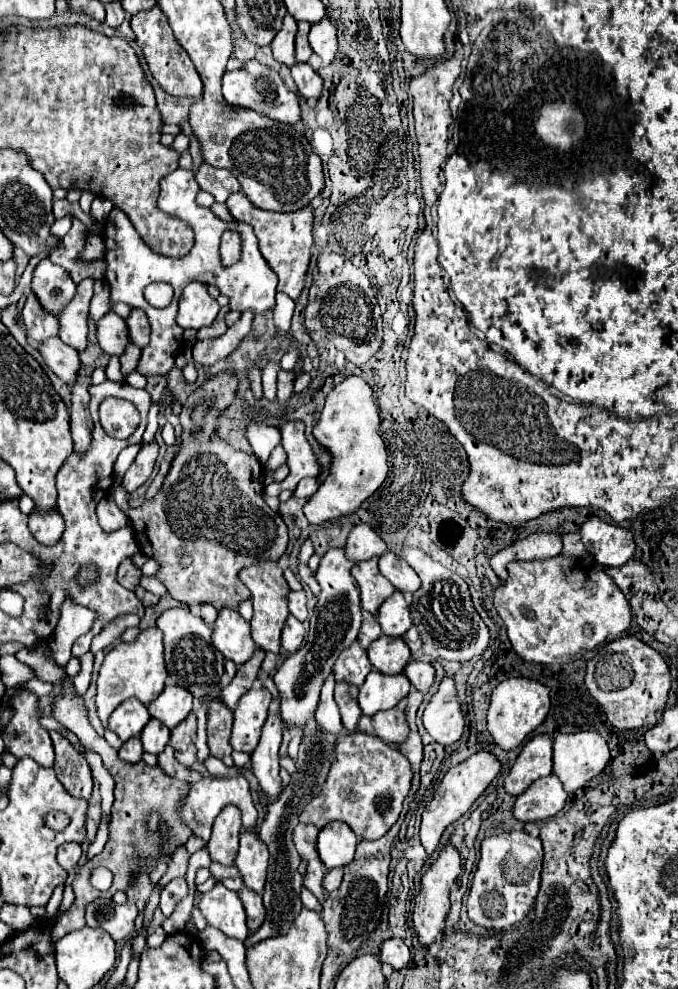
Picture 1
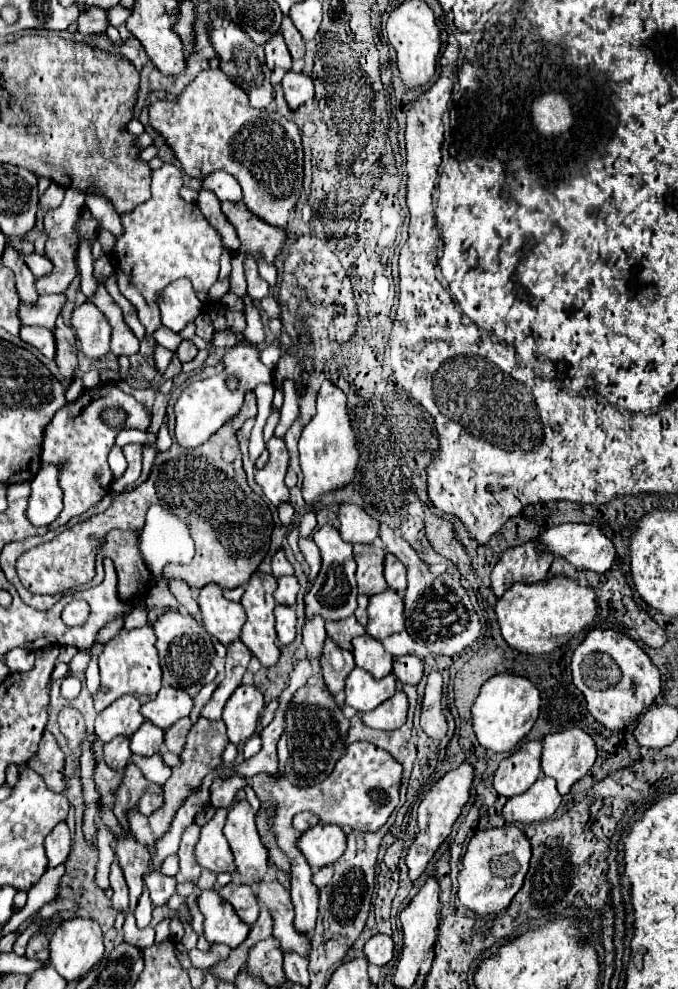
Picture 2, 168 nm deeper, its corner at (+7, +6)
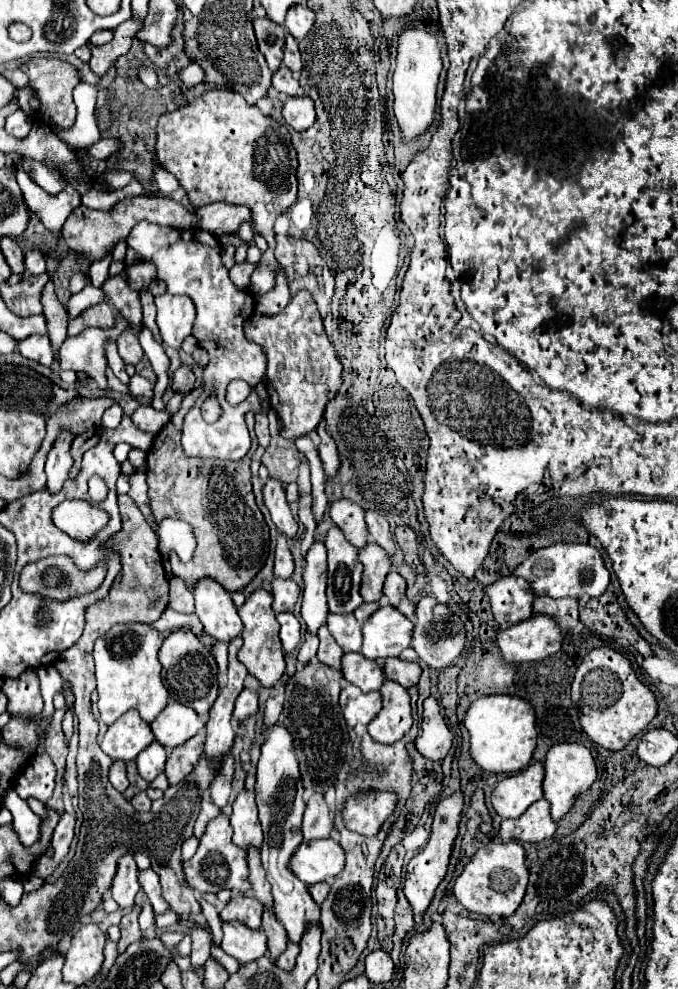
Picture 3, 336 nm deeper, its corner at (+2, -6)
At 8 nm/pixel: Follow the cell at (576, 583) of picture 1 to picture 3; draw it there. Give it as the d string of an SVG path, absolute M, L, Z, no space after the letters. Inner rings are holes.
M531 616L497 632L505 662L539 662L561 650L563 632L551 616Z

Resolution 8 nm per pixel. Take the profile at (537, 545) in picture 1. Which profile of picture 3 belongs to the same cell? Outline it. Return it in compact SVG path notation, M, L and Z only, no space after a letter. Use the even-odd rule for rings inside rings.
M503 576L497 582L485 588L489 594L491 610L499 628L509 628L515 622L521 622L533 614L533 600L535 592L531 586L517 576Z

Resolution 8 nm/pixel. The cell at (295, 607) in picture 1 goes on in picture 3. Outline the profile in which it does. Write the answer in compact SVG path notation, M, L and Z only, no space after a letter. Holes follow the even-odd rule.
M275 578L273 580L273 610L275 612L291 612L301 596L301 588L293 580L283 580Z

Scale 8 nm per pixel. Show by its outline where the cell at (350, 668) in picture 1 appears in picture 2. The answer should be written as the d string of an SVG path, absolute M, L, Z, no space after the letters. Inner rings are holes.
M350 616L350 618L338 620L338 622L326 622L326 632L328 632L328 636L330 636L336 644L340 644L342 648L350 650L350 640L352 640L354 636L364 634L366 630L364 630L364 626L360 626L360 624L356 622L354 616Z

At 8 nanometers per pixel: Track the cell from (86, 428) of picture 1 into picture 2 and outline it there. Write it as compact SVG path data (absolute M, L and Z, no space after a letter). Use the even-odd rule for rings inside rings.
M58 316L58 320L56 320L54 340L56 340L56 358L54 358L54 362L58 364L60 372L62 372L68 380L72 380L74 372L78 370L76 340L74 340L74 330L64 324L62 316Z

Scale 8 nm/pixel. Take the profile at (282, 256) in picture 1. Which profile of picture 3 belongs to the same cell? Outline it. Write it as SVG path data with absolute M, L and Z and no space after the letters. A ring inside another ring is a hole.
M213 202L195 210L197 226L209 230L213 236L221 236L225 232L237 232L241 218L251 218L247 206L233 206L223 202Z

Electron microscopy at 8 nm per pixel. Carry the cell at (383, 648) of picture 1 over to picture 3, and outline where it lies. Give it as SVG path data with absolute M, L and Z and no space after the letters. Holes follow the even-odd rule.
M349 652L343 656L343 676L363 692L379 690L385 682L381 664L377 660L367 660L359 652Z

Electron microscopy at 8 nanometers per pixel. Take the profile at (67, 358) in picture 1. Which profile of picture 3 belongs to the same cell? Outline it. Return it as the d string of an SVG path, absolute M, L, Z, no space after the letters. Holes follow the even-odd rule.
M39 334L29 336L23 342L19 342L19 352L21 352L21 356L35 360L43 366L51 366L55 360L53 350L51 350L51 342L47 340L47 336L39 336Z

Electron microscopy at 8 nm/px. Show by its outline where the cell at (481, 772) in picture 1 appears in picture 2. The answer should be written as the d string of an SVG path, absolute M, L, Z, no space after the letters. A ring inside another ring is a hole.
M460 764L456 770L450 770L446 776L442 776L424 796L424 800L418 806L418 836L412 842L408 854L406 854L406 866L408 866L408 878L414 882L420 878L420 874L426 870L428 862L432 860L432 856L436 854L436 850L440 848L440 844L450 836L452 826L456 822L456 818L460 816L464 804L470 798L470 786L472 786L472 778L474 778L474 770L470 764Z

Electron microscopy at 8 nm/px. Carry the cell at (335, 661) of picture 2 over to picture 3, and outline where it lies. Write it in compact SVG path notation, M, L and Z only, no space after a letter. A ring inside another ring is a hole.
M321 626L319 632L317 632L317 638L319 638L319 652L317 652L317 658L321 664L327 664L335 670L341 672L341 658L343 658L343 650L337 646L335 638L329 634L327 626Z

